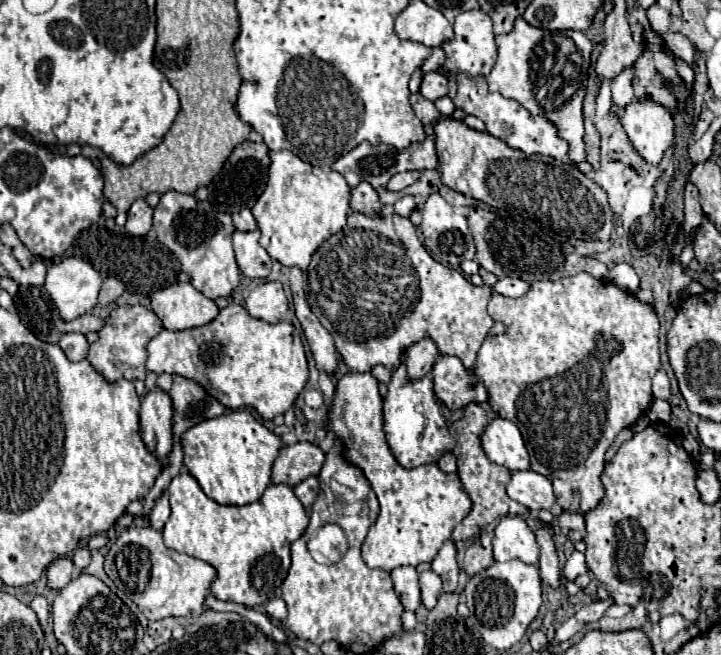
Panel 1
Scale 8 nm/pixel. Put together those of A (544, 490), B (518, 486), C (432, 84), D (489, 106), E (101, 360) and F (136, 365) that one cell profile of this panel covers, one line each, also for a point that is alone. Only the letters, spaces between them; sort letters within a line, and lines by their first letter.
A B
C
D
E F

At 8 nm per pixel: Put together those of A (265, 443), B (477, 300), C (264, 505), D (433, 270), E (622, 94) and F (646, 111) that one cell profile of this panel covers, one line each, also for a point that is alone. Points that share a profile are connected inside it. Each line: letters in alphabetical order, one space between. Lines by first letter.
A
B D
C
E
F

